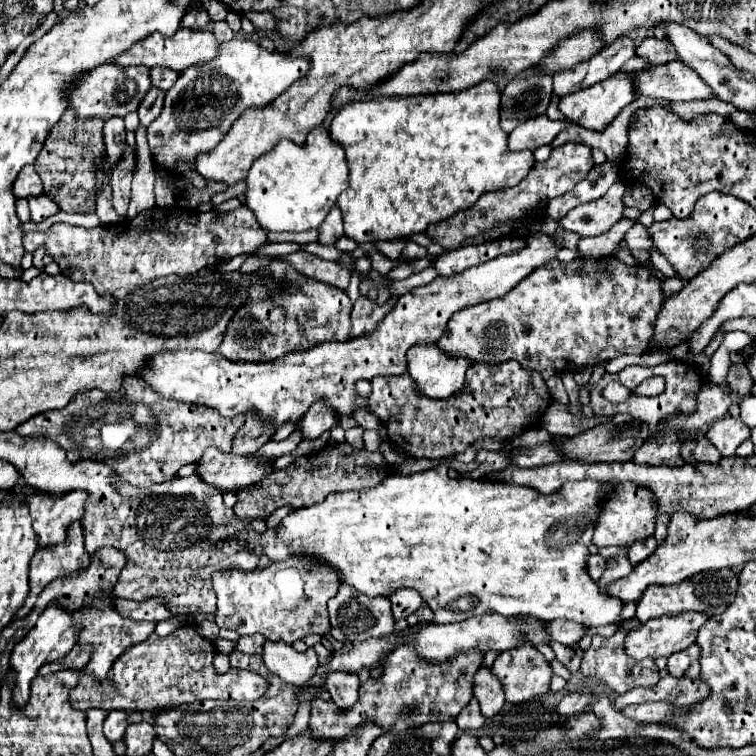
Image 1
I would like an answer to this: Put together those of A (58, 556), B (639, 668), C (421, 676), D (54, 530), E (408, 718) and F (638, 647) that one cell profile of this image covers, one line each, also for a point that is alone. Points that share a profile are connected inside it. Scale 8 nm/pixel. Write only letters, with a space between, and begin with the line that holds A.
A
B
C E
D
F

